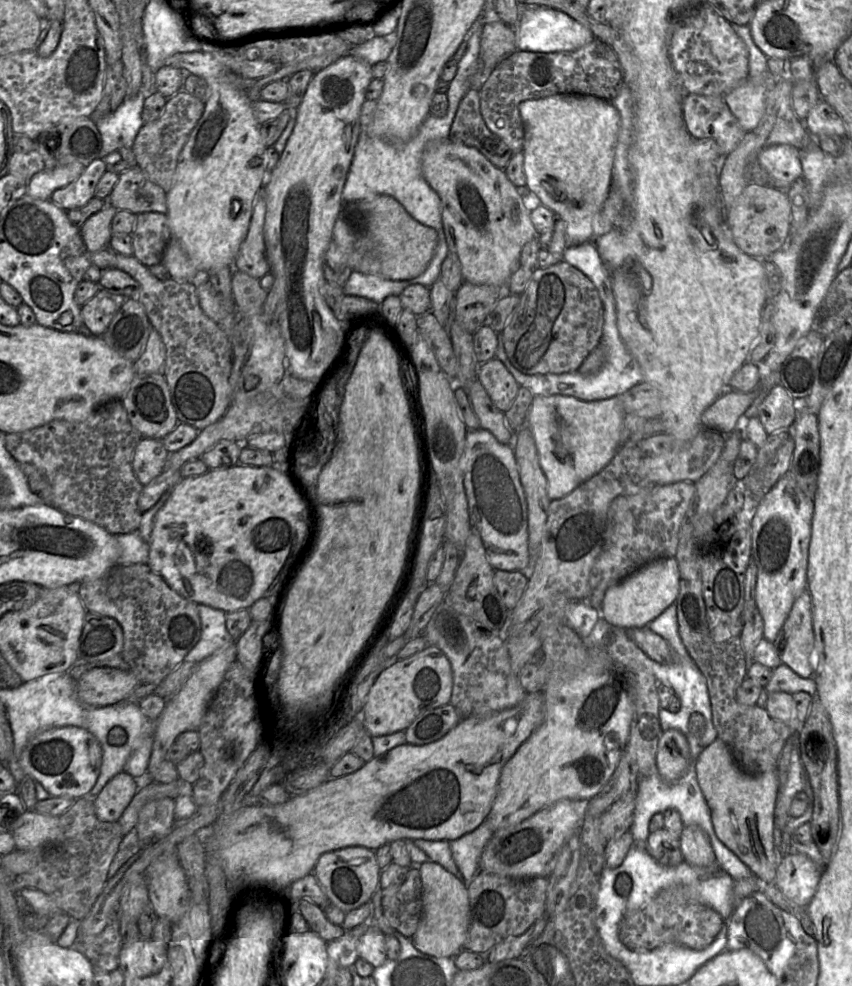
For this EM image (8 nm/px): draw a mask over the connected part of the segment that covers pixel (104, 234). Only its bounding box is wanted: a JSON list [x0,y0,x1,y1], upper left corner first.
[81,199,117,253]

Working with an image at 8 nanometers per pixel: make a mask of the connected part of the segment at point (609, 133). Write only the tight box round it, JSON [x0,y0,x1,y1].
[520,94,620,247]

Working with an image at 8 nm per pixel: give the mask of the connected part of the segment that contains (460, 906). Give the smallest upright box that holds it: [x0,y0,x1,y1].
[410,861,470,958]

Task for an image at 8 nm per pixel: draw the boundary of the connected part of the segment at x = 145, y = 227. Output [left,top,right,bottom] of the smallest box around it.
[131,212,171,267]

